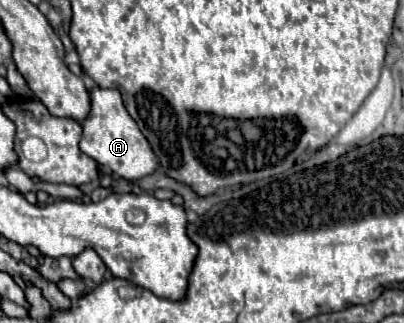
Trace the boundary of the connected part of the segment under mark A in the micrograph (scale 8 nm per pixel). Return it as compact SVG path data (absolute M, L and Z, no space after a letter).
M95 87L91 91L91 113L81 125L83 125L83 139L79 143L81 151L93 157L103 167L111 169L115 175L135 181L135 179L151 175L159 167L157 155L153 153L145 135L139 131L137 123L131 119L131 115L123 107L121 93L117 89Z

